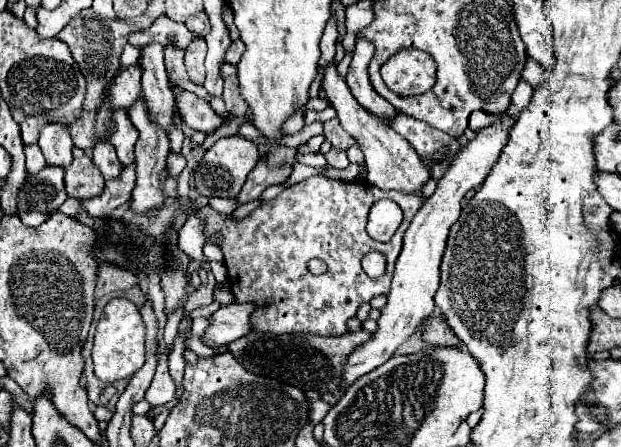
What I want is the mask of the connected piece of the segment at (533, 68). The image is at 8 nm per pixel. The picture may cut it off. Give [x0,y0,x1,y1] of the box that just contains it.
[522,59,544,91]

